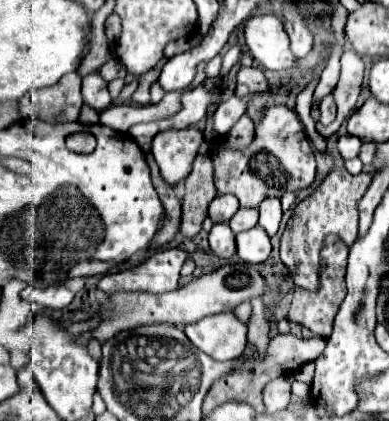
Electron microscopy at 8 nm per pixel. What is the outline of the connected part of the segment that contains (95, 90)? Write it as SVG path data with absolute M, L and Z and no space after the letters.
M91 72L83 78L83 100L97 112L105 110L111 104L107 82L101 78L99 72Z

